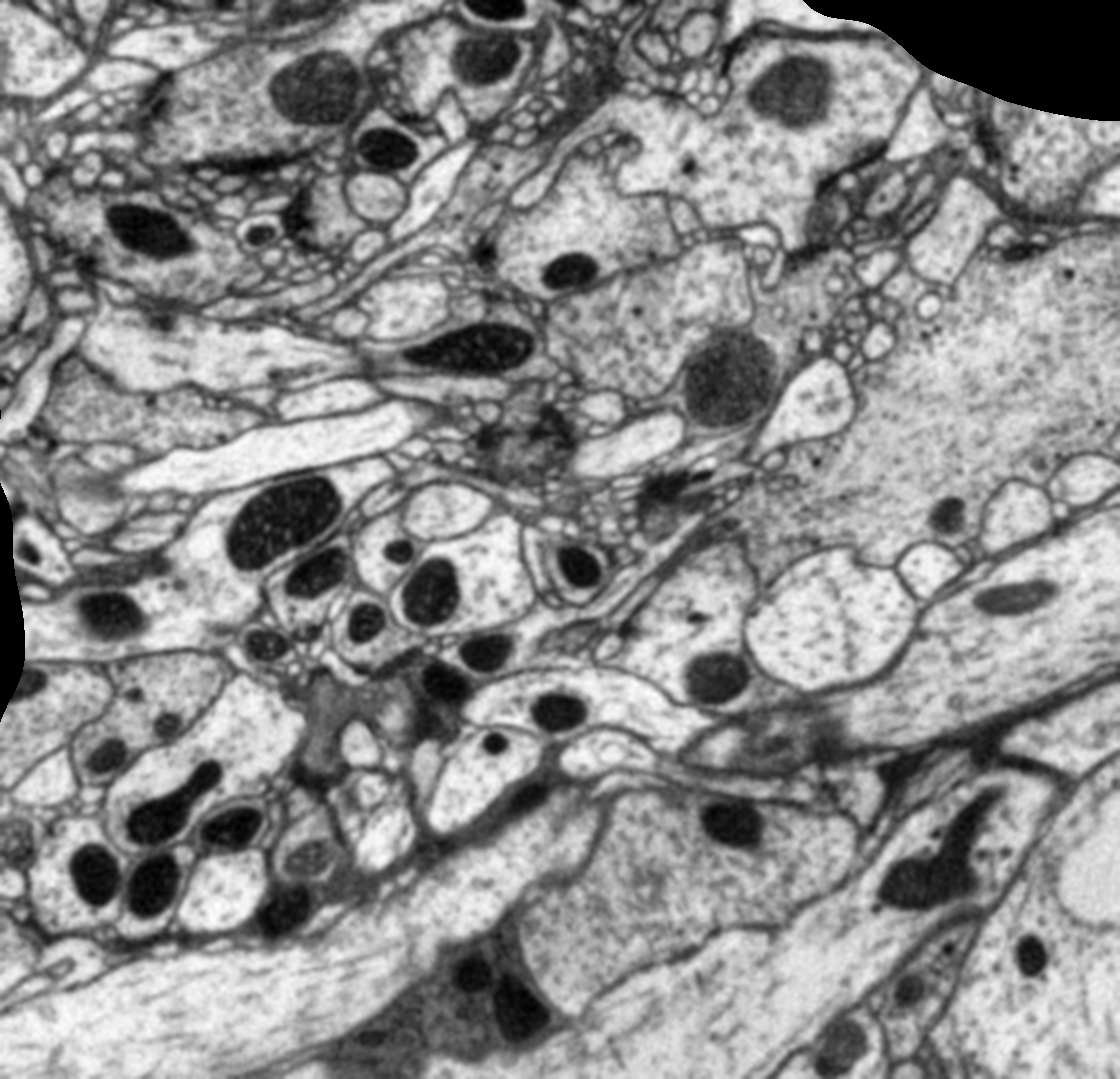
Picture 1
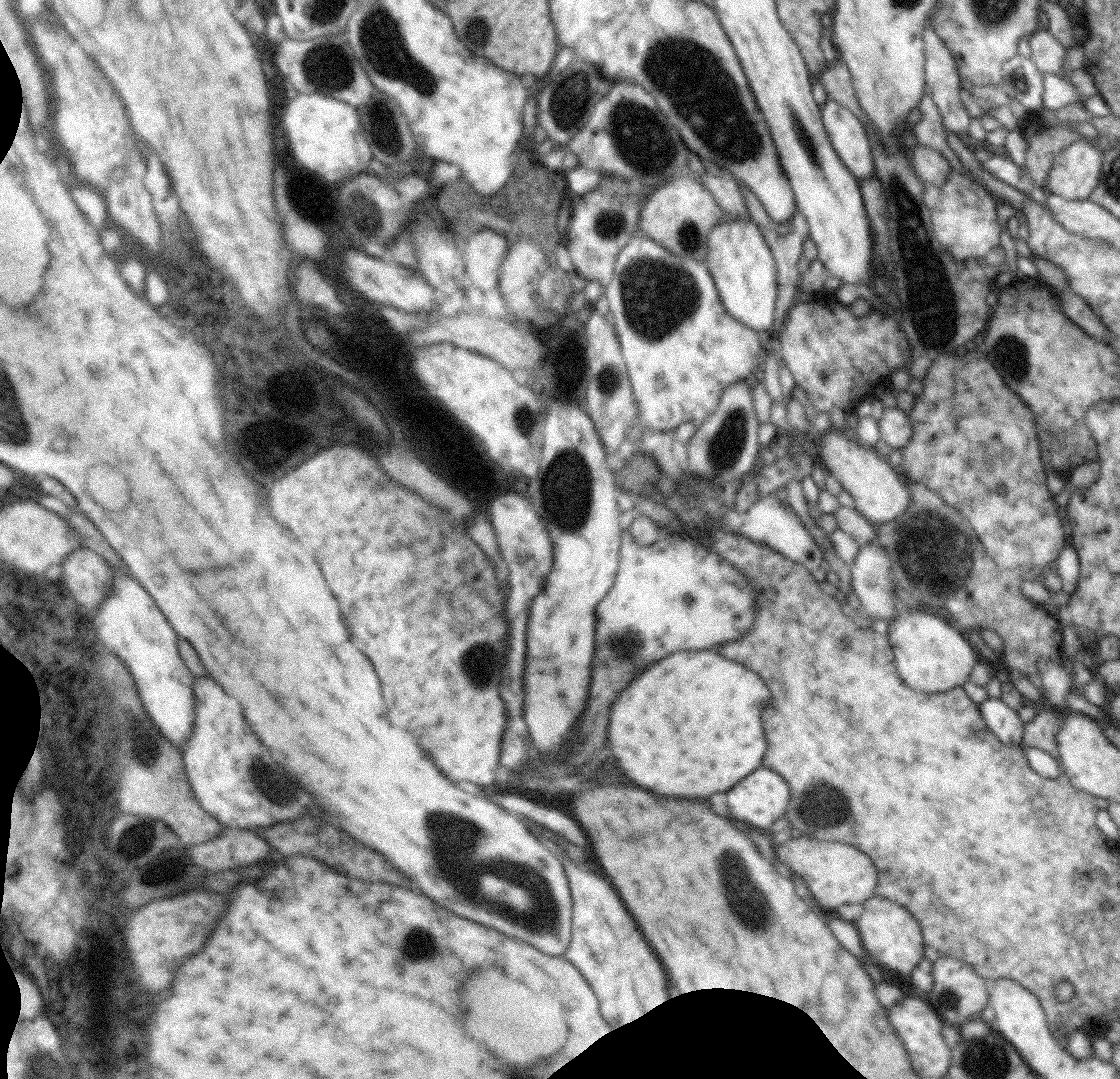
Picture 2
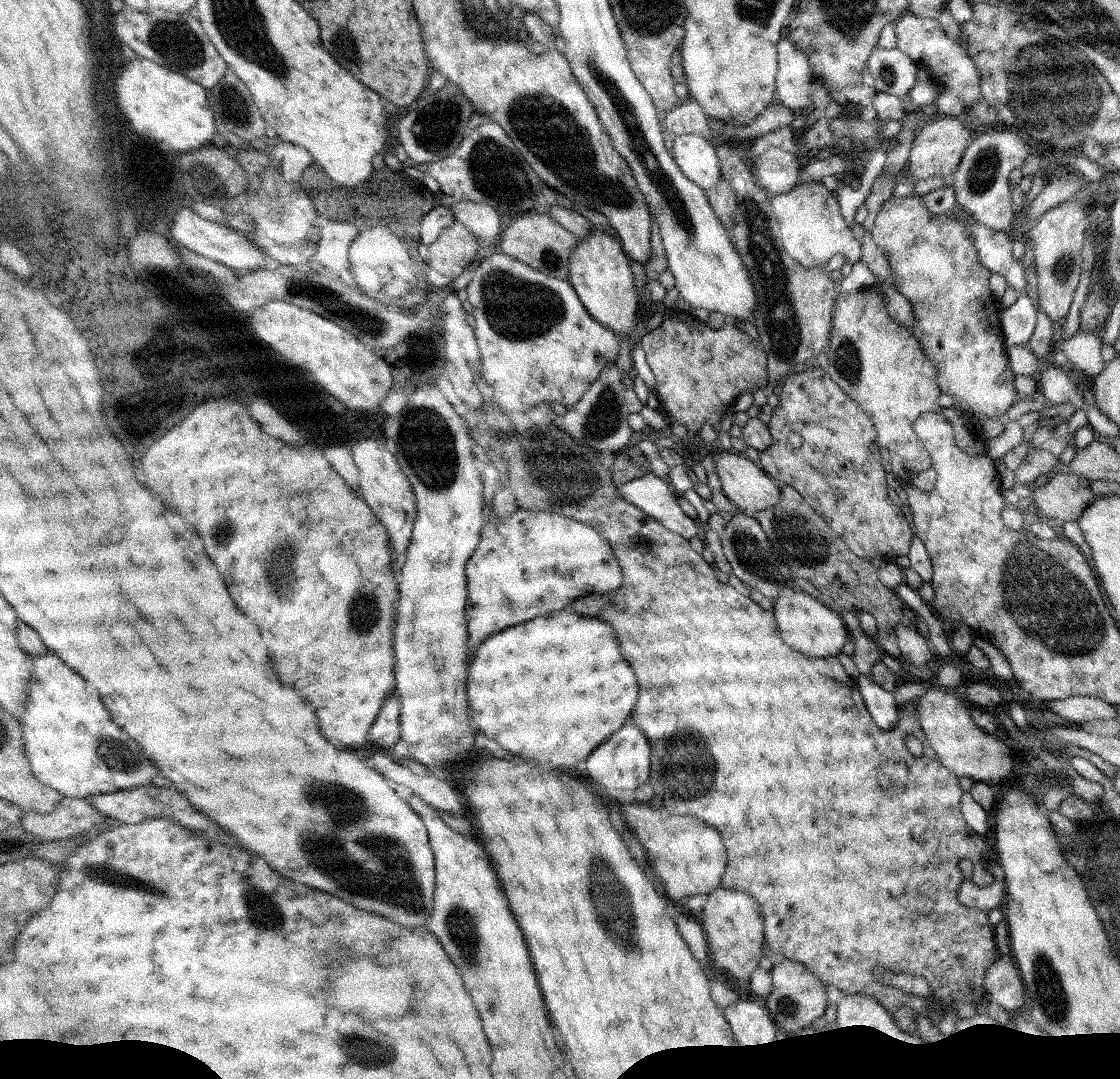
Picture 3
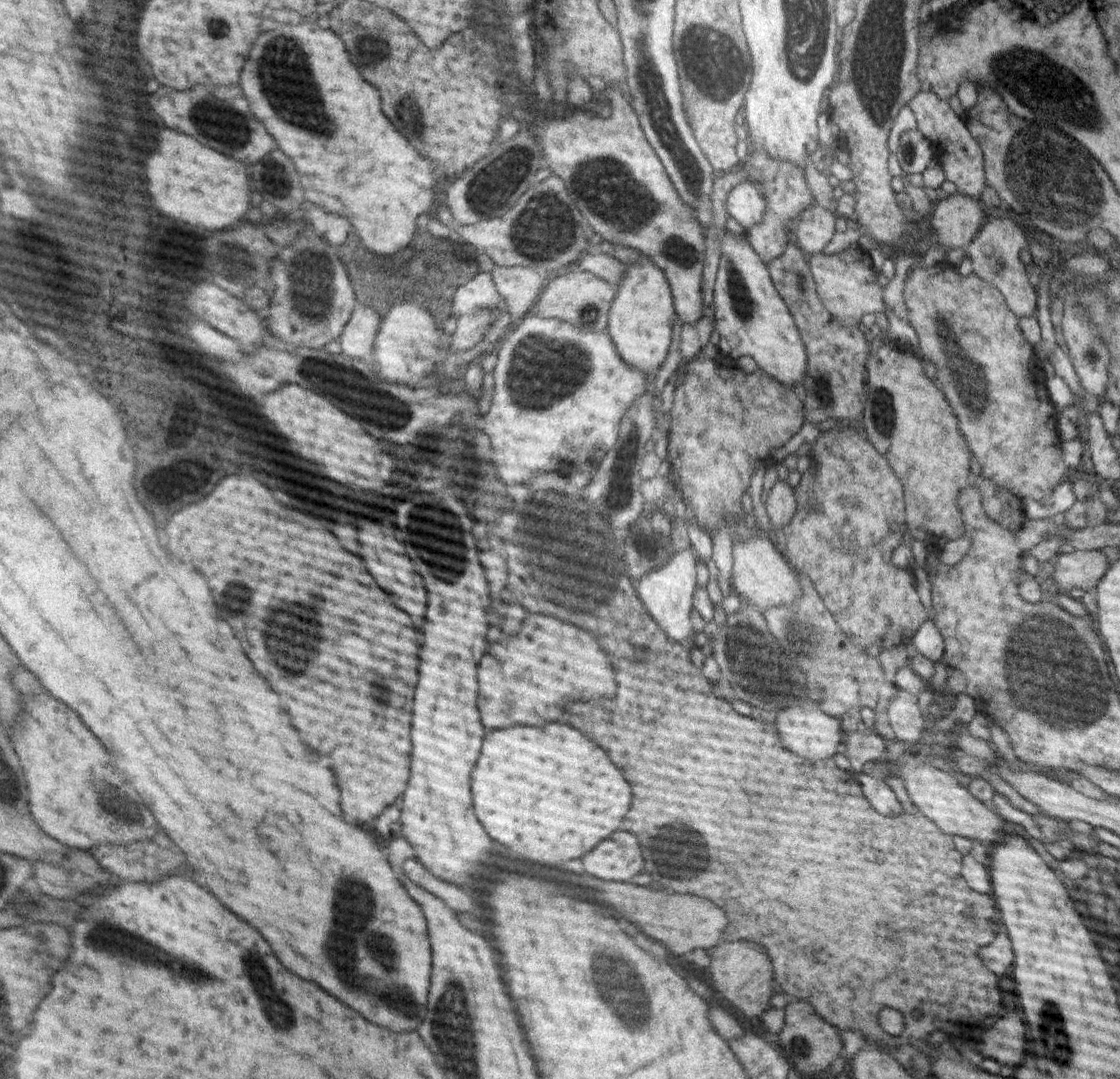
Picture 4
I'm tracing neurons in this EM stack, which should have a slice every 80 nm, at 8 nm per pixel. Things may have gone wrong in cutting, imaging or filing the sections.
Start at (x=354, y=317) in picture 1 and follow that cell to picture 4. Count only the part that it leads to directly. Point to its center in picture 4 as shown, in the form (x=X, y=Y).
(x=817, y=226)

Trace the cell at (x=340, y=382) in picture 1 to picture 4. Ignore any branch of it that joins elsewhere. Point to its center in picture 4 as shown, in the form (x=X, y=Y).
(x=745, y=203)

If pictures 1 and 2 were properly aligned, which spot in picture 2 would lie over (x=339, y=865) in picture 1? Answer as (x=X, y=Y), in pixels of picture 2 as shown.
(x=374, y=252)

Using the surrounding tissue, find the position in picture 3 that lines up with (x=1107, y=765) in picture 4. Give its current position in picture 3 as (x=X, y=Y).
(x=1108, y=696)

